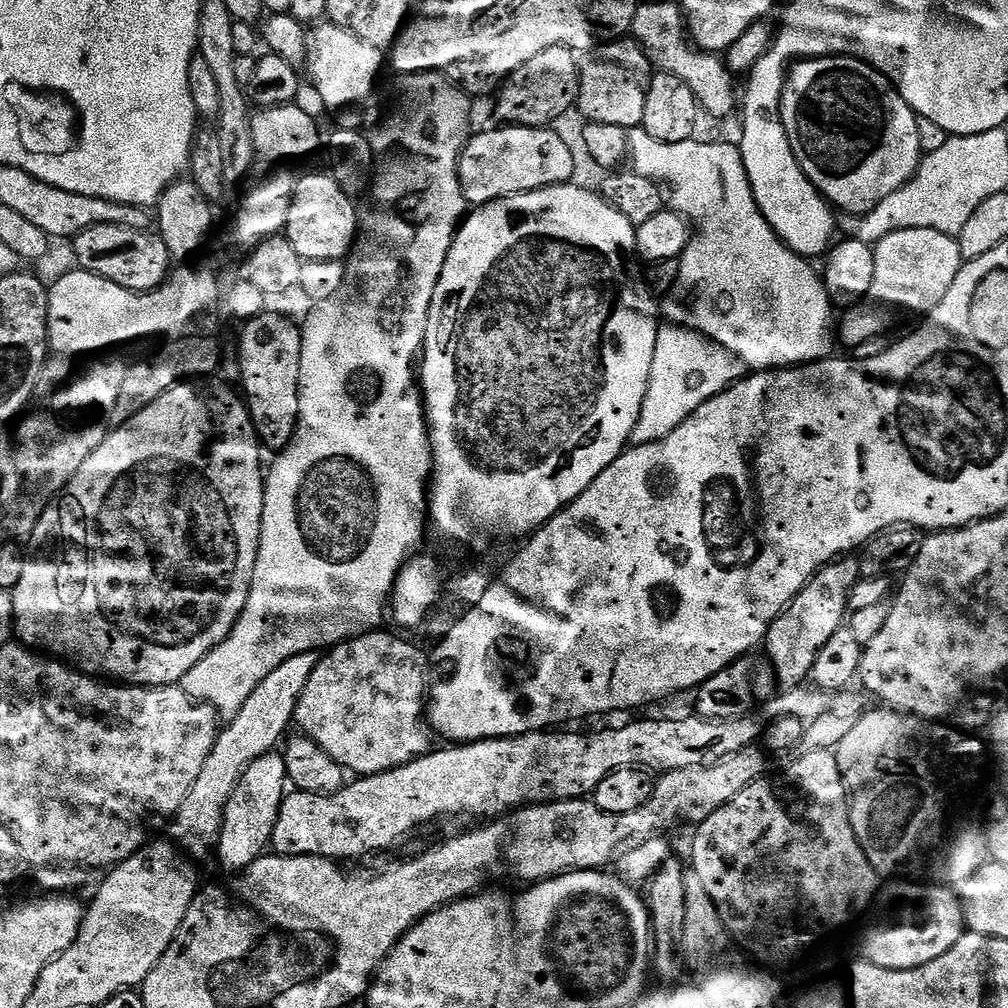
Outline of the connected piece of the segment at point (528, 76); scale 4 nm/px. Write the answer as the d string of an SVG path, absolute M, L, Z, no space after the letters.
M564 44L546 46L534 54L518 70L503 77L496 96L497 121L505 125L528 124L531 128L551 125L568 107L577 103L580 94L580 65L577 53Z

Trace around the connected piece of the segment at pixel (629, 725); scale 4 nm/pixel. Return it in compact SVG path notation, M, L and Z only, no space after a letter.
M711 714L695 715L696 716L648 716L645 720L628 720L625 724L618 725L617 728L596 728L593 732L537 730L510 736L490 736L482 740L456 742L448 746L452 748L438 749L439 747L437 747L435 750L429 750L426 755L417 756L416 759L406 762L397 768L390 768L385 772L378 772L373 776L361 776L353 779L353 784L352 781L345 783L344 787L339 788L336 792L302 792L299 790L292 790L285 795L284 801L282 802L282 810L278 814L278 826L274 826L271 847L280 854L326 856L329 860L345 862L344 860L352 860L355 856L364 856L367 852L376 852L379 848L388 847L390 844L394 843L395 840L402 839L411 828L416 828L419 824L424 824L427 820L434 819L435 816L484 816L480 818L499 818L517 808L523 808L530 804L547 804L553 800L578 800L581 798L588 798L595 793L598 782L602 782L602 778L606 778L606 774L610 774L618 768L643 765L643 767L649 770L655 770L657 773L663 774L674 768L681 768L684 765L699 763L708 757L717 760L726 754L738 751L739 748L755 745L766 731L766 720L763 720L760 716L748 716L752 714L725 714L722 716L714 716Z

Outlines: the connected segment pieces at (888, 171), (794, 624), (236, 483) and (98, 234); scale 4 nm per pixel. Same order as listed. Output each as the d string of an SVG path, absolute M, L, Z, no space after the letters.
M824 55L797 59L789 67L780 112L786 130L798 145L799 151L805 157L808 155L818 167L828 171L824 176L824 184L822 180L825 197L836 206L842 204L868 210L916 174L926 152L924 140L920 137L922 120L906 102L906 98L902 98L896 85L867 59L859 55Z
M845 554L818 569L807 586L784 607L782 614L774 618L762 648L772 663L777 681L785 689L799 688L805 683L804 679L807 681L811 677L814 662L818 662L818 654L822 654L822 646L826 646L834 630L845 627L850 612L848 599L861 578L859 559Z
M196 382L177 384L150 406L146 406L146 410L137 414L129 424L112 428L98 450L94 450L94 454L90 454L90 458L82 462L78 474L74 474L67 488L44 509L30 540L40 548L49 543L52 560L29 559L18 586L10 589L14 632L19 643L43 650L53 657L63 658L89 674L103 674L120 682L145 686L179 685L185 674L207 652L217 648L232 633L246 606L246 598L250 598L254 566L258 562L266 472L263 467L260 469L262 445L248 413L247 403L228 388L199 388L200 386Z
M95 224L71 237L72 256L79 267L98 274L131 292L150 292L165 279L174 261L166 250L166 242L155 231L117 224Z

